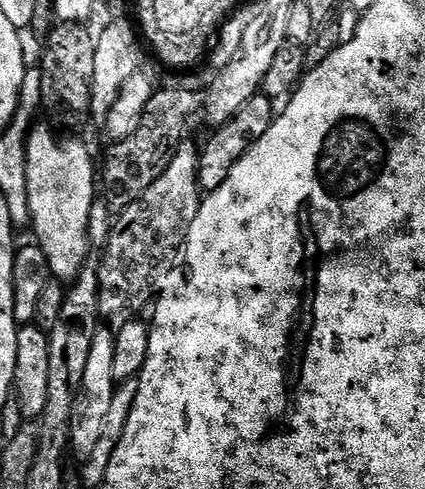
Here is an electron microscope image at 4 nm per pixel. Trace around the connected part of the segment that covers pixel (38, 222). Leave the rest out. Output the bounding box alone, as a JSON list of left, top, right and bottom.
[25,125,99,283]

